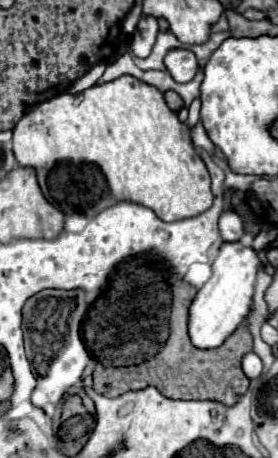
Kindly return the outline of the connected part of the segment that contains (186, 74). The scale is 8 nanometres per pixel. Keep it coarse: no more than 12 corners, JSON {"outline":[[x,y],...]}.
{"outline":[[170,50],[164,64],[176,82],[190,82],[198,72],[196,56]]}

